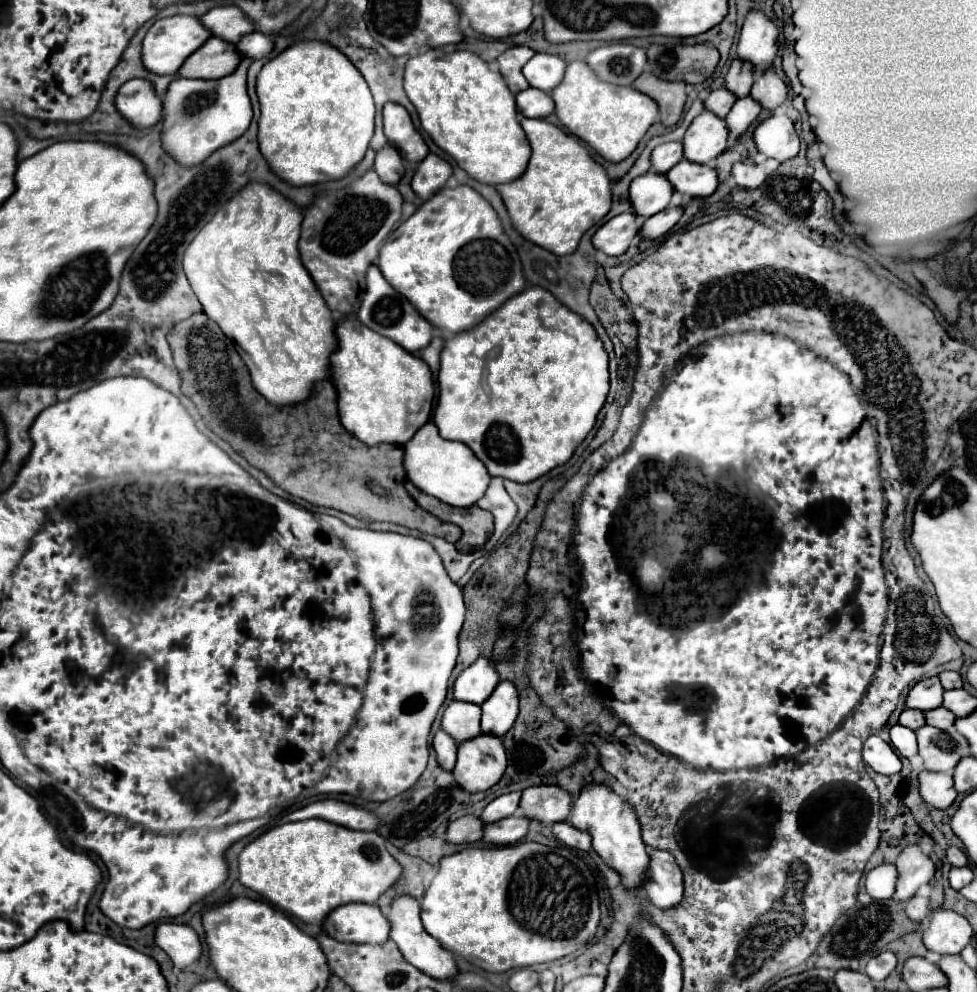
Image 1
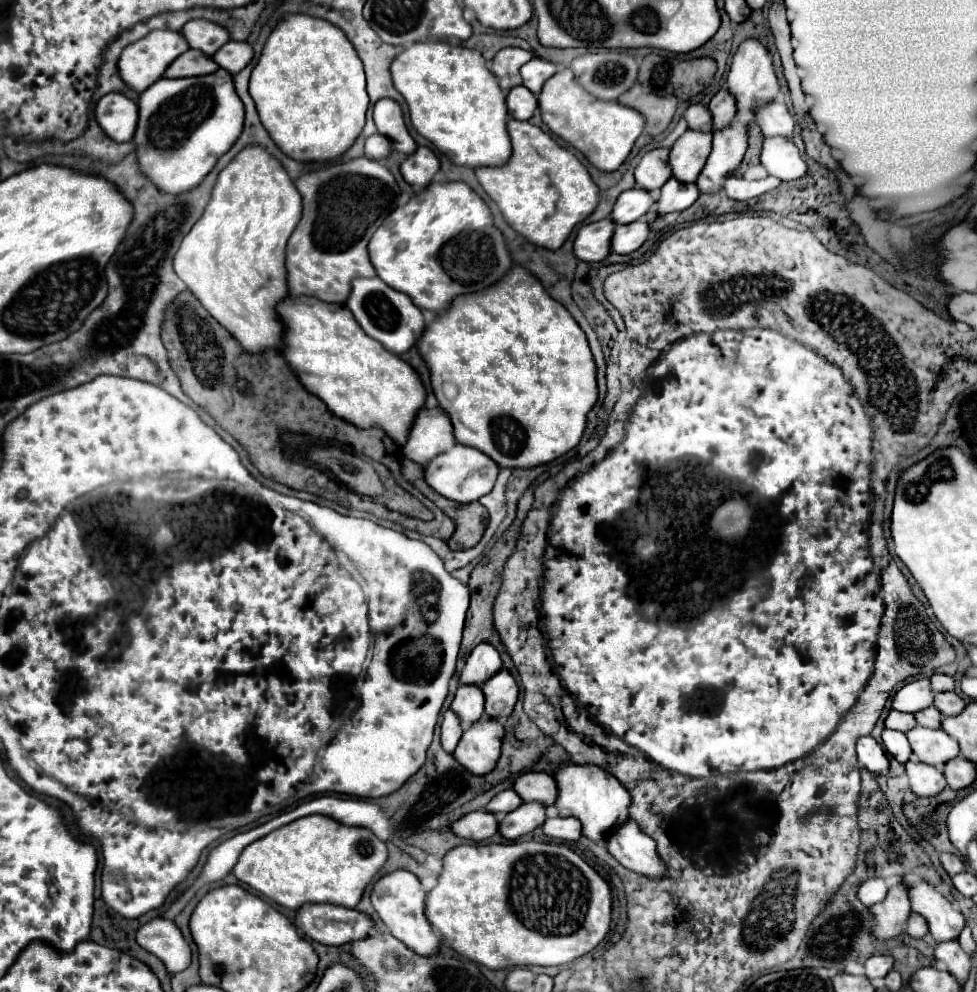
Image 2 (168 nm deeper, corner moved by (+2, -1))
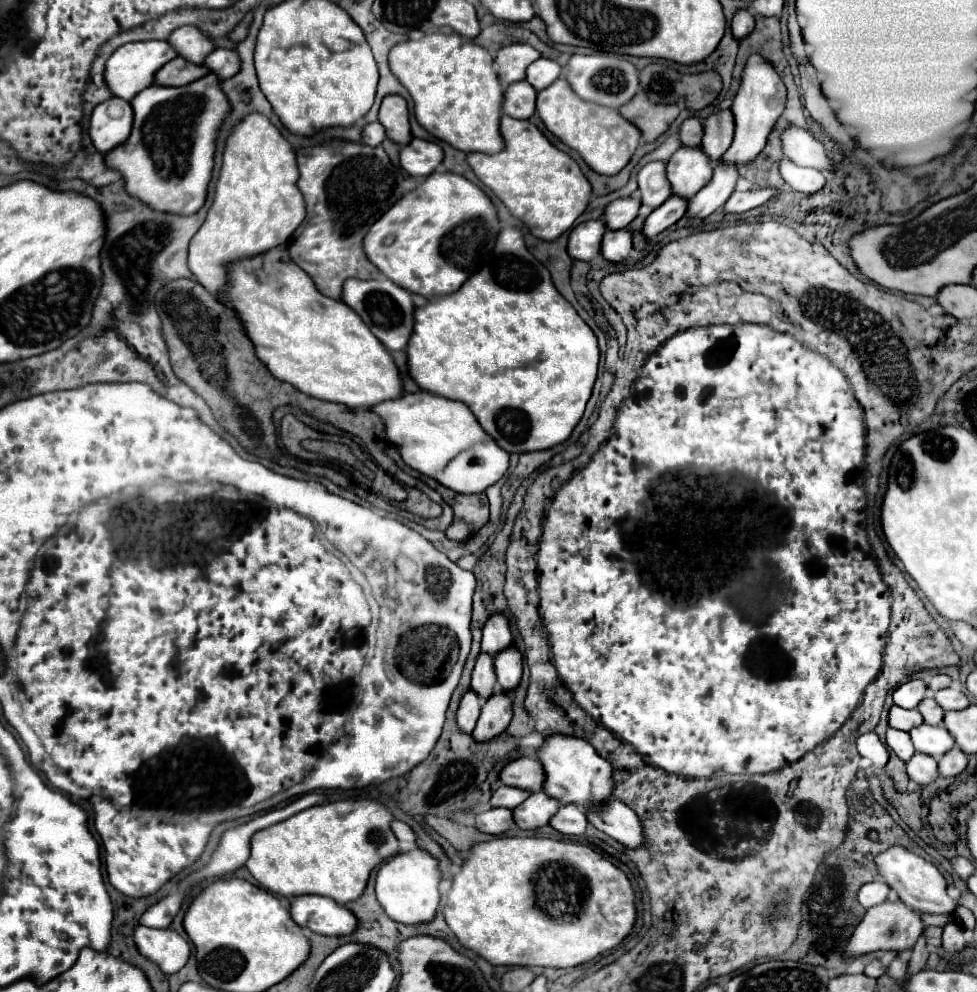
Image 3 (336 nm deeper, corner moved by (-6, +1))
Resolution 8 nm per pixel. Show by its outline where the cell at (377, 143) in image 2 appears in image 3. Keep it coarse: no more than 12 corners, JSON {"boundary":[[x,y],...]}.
{"boundary":[[382,123],[364,127],[366,145],[378,147],[386,139]]}

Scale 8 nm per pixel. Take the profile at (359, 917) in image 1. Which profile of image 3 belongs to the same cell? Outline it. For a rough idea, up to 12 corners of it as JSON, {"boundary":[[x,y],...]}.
{"boundary":[[322,895],[294,897],[290,915],[318,935],[356,931],[352,911]]}

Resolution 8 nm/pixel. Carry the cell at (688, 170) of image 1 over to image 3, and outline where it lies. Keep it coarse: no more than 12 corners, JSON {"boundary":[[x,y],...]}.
{"boundary":[[670,195],[648,215],[646,237],[686,215],[688,199]]}

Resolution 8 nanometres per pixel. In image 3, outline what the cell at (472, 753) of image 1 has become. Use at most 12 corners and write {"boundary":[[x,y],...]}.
{"boundary":[[492,695],[472,731],[478,743],[492,741],[512,721],[512,699]]}

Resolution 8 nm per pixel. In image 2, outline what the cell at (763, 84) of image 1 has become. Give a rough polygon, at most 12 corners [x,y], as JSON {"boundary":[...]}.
{"boundary":[[776,99],[756,111],[764,137],[792,139],[794,117]]}

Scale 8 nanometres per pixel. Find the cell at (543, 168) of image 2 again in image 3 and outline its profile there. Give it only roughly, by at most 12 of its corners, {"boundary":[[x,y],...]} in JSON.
{"boundary":[[502,115],[478,179],[544,241],[586,211],[590,181],[530,121]]}

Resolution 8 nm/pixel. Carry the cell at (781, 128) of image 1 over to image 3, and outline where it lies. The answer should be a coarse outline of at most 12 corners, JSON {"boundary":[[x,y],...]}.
{"boundary":[[790,159],[780,161],[782,179],[800,193],[824,187],[824,175],[800,167]]}

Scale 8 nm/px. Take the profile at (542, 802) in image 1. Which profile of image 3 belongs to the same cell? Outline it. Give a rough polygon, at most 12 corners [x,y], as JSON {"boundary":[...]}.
{"boundary":[[520,757],[502,769],[504,785],[536,793],[544,787],[538,759]]}

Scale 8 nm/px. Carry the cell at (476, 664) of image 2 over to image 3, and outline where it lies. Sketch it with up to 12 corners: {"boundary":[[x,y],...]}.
{"boundary":[[492,615],[484,625],[482,653],[496,655],[512,643],[510,623]]}

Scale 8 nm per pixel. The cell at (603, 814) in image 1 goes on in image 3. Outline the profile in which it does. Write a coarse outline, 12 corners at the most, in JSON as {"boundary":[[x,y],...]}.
{"boundary":[[554,733],[538,749],[544,793],[582,809],[612,799],[612,765]]}

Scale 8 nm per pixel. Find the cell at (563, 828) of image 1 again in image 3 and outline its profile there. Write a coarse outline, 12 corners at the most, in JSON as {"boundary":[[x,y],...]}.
{"boundary":[[564,805],[550,825],[564,835],[586,831],[586,813],[576,805]]}

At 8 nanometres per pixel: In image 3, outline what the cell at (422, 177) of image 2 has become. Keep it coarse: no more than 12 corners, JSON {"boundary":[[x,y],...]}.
{"boundary":[[414,137],[402,147],[400,165],[428,177],[442,163],[436,143]]}

